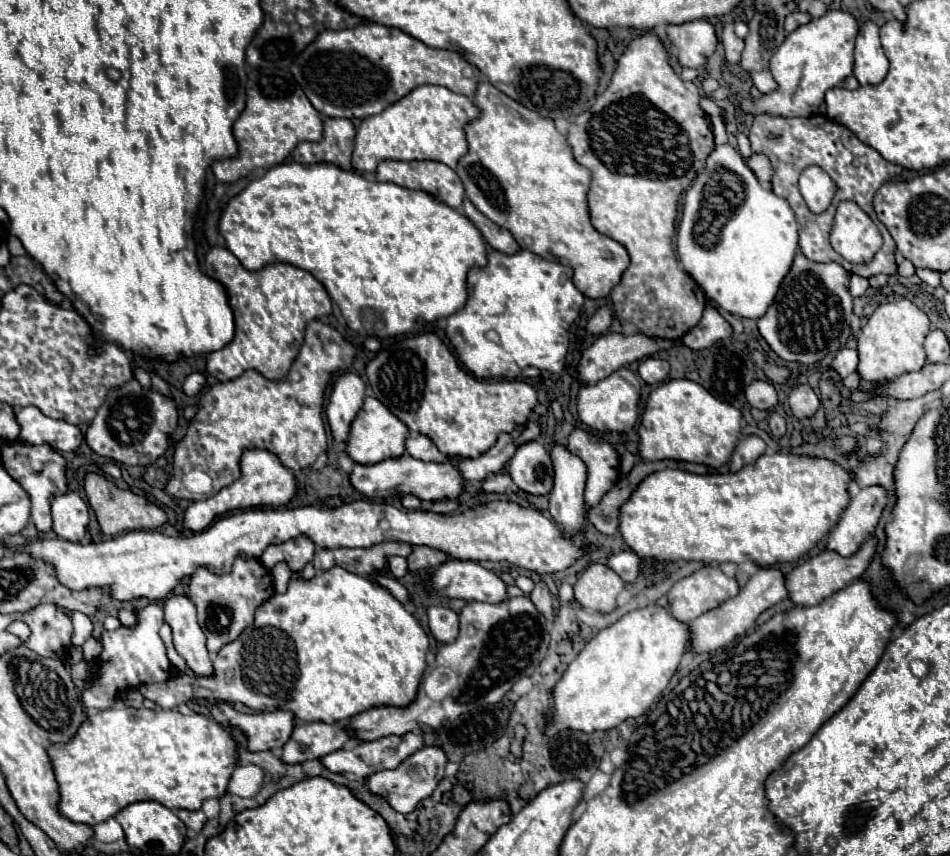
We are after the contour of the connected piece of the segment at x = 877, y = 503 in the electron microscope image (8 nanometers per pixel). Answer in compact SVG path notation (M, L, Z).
M879 485L865 487L851 499L847 511L843 511L837 527L827 537L827 549L841 557L851 557L873 533L879 517L887 505L887 493Z

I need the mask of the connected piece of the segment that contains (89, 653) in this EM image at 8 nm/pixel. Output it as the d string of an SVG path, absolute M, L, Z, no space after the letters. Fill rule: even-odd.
M89 637L89 639L81 645L81 651L83 651L85 661L93 661L93 659L97 659L99 653L101 653L101 643L99 643L95 637Z

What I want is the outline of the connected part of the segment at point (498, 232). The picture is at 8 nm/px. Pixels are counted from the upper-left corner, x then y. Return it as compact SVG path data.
M469 199L463 201L463 213L479 227L479 231L481 231L483 237L485 237L485 241L487 241L495 251L501 251L501 253L505 253L505 255L513 255L513 253L517 253L517 251L521 249L521 247L517 245L517 241L513 239L513 235L511 235L507 229L499 227L497 223L493 223L491 219L487 219L483 213L479 213Z

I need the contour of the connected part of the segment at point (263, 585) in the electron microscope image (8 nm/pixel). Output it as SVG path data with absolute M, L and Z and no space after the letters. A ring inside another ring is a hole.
M239 557L233 563L233 569L225 575L215 575L207 569L197 569L189 581L189 599L197 607L199 625L207 635L209 653L217 655L223 645L235 641L243 633L243 629L253 623L255 609L265 603L273 593L275 589L269 571L259 563L259 559L253 557Z

